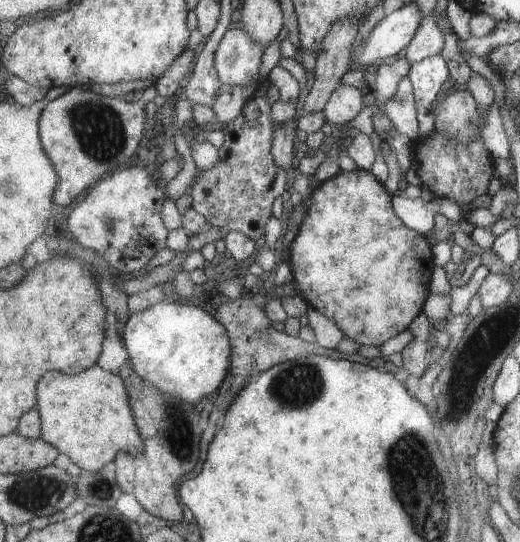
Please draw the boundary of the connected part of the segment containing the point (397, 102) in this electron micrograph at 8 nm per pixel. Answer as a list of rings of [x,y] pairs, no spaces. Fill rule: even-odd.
[[[402,76],[397,82],[394,95],[386,105],[390,123],[399,134],[409,140],[418,139],[413,89],[408,76]]]

